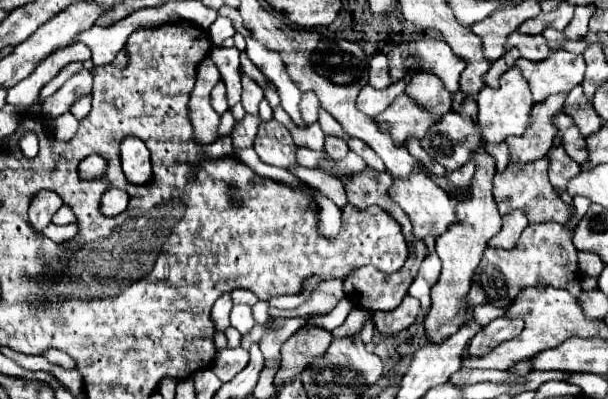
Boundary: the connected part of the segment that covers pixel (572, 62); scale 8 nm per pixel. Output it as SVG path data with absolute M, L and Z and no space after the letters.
M555 51L549 59L537 63L521 57L515 65L527 79L535 103L555 93L569 93L577 83L583 83L585 73L583 57L569 51Z

